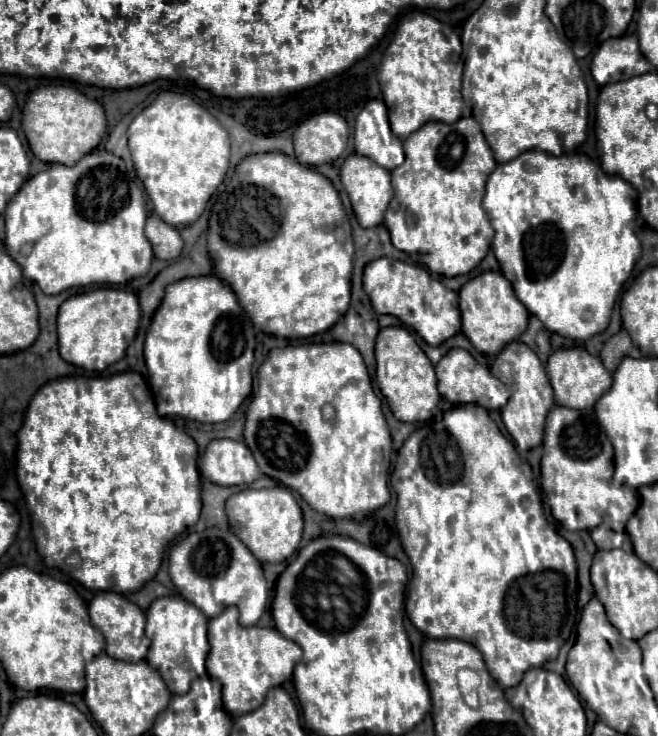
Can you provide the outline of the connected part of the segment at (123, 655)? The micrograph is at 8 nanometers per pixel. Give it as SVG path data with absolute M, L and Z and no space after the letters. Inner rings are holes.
M100 591L90 601L88 613L90 613L90 623L102 631L106 639L106 653L110 657L122 659L122 661L142 661L146 657L150 647L150 641L144 637L146 615L136 603L132 603L130 599L114 591Z

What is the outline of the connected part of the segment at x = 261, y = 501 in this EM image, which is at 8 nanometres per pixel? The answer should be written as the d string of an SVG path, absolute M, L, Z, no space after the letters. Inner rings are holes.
M276 485L270 489L242 489L226 501L226 515L234 535L238 535L238 539L250 547L258 561L280 563L288 559L300 545L304 525L302 509L292 491L286 487Z

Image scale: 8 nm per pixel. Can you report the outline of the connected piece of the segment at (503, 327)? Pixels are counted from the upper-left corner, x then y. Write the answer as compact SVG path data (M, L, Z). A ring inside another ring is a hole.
M484 271L460 289L460 313L462 333L484 355L496 355L506 343L518 339L526 331L530 317L522 301L514 295L510 281L498 271Z

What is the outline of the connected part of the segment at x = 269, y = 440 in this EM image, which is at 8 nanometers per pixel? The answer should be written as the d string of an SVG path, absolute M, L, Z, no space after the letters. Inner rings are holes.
M300 343L272 349L258 367L258 395L246 409L244 443L254 453L260 471L298 491L308 505L330 517L364 519L390 501L388 469L392 439L384 421L380 399L374 395L366 365L356 347L348 343ZM330 403L334 417L324 419L322 407Z

